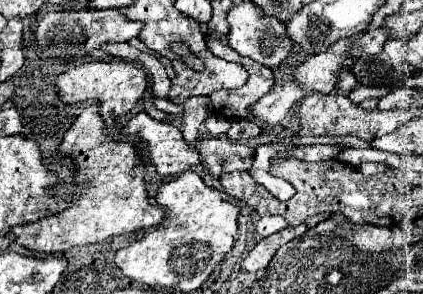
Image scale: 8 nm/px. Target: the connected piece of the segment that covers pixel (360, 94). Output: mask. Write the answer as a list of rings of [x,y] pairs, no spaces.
[[[356,87],[348,97],[356,103],[364,101],[366,97],[384,97],[386,93],[390,93],[392,89],[390,87]]]

